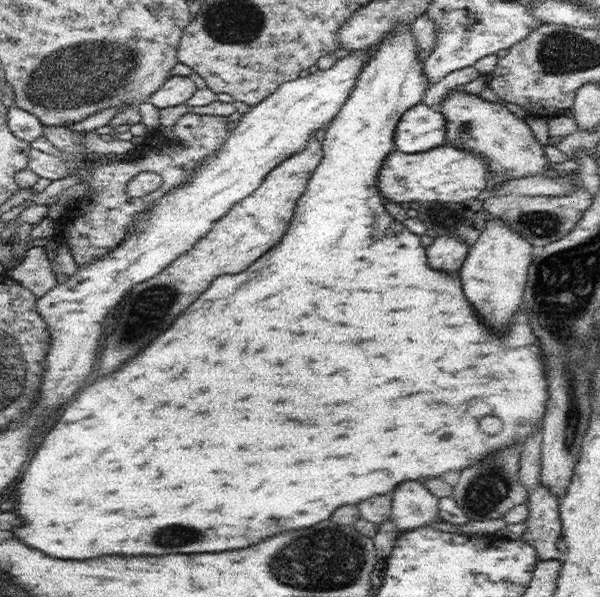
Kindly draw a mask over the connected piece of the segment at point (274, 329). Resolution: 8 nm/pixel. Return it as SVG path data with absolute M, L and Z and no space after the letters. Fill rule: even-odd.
M412 24L410 26L398 26L386 36L379 44L379 48L371 55L366 67L363 67L362 73L359 75L358 81L354 84L354 89L351 91L348 101L342 106L341 111L331 121L331 124L321 132L321 146L323 149L323 158L318 167L313 171L312 177L308 180L304 193L298 198L294 215L289 223L286 235L282 237L282 241L278 245L274 245L266 255L262 255L256 263L252 263L246 271L242 271L240 275L222 275L218 279L214 279L214 283L210 285L210 289L206 289L172 325L170 329L166 329L160 337L154 339L154 343L148 345L148 349L144 349L138 357L134 357L130 363L126 363L120 371L116 371L114 375L106 375L106 377L98 377L92 385L84 387L80 391L80 395L76 397L76 401L72 405L68 405L60 417L60 421L54 425L54 429L46 435L44 443L40 445L40 449L36 451L36 457L30 461L28 471L22 477L22 483L18 485L18 499L16 499L16 511L22 517L24 525L20 529L16 529L16 537L20 537L26 545L32 545L36 549L40 549L42 553L50 555L50 557L58 557L58 559L92 559L92 557L100 557L100 555L164 555L164 553L214 553L214 551L228 551L228 549L246 549L250 545L256 545L272 535L278 533L288 533L294 529L304 529L304 527L312 527L324 519L330 519L332 513L342 507L342 505L356 505L362 499L374 497L374 495L388 495L396 489L398 483L412 479L412 481L420 481L422 477L442 477L448 471L460 471L462 467L470 467L476 461L482 461L484 457L488 457L490 453L504 449L512 443L522 443L538 429L542 427L542 411L546 413L546 401L548 401L548 379L546 379L546 363L542 359L542 343L538 341L538 337L532 333L530 327L530 319L526 309L522 307L514 317L512 323L508 327L508 331L504 335L496 335L490 331L490 327L486 327L482 323L482 319L478 319L478 313L474 311L474 307L466 301L464 293L462 293L462 283L458 275L448 275L444 271L432 269L426 261L426 249L420 245L420 236L414 235L412 231L408 231L407 227L398 223L388 212L385 202L388 201L379 190L378 172L382 168L385 159L393 152L395 147L395 131L397 123L406 111L414 107L422 101L424 90L430 87L431 81L423 74L423 62L419 59L417 45L412 36ZM486 415L498 417L504 427L500 433L496 435L488 435L480 431L480 419Z

